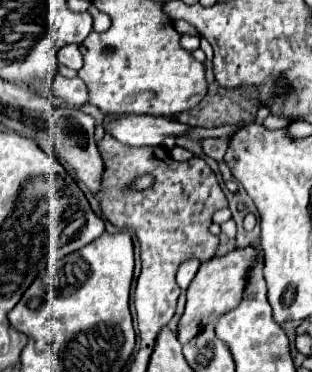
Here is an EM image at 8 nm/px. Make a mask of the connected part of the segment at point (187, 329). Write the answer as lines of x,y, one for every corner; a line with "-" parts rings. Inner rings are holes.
248,245
242,249
234,249
222,257
214,257
208,263
202,263
194,281
188,287
188,301
186,301
186,309
184,315
180,319
178,325
178,341
184,345
188,341
192,341
198,335
198,329
212,323
218,315
234,309
242,297
244,297
244,289
248,285
248,275
252,271
252,267
256,265
258,259
258,251
256,247

